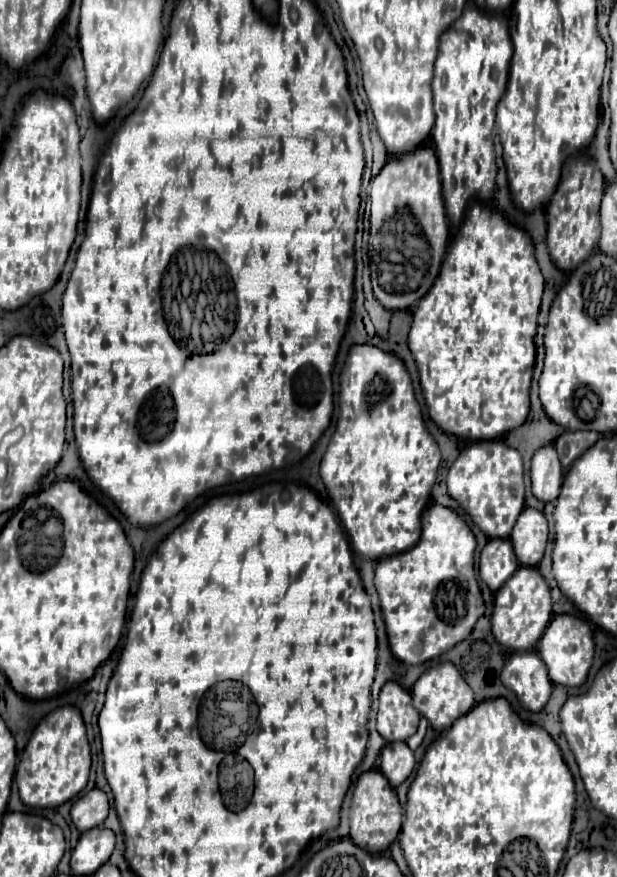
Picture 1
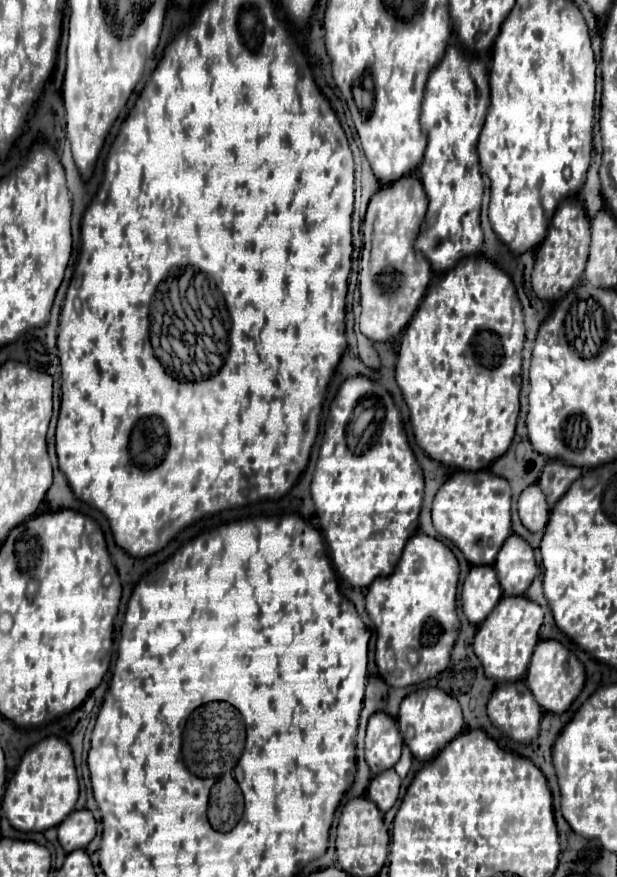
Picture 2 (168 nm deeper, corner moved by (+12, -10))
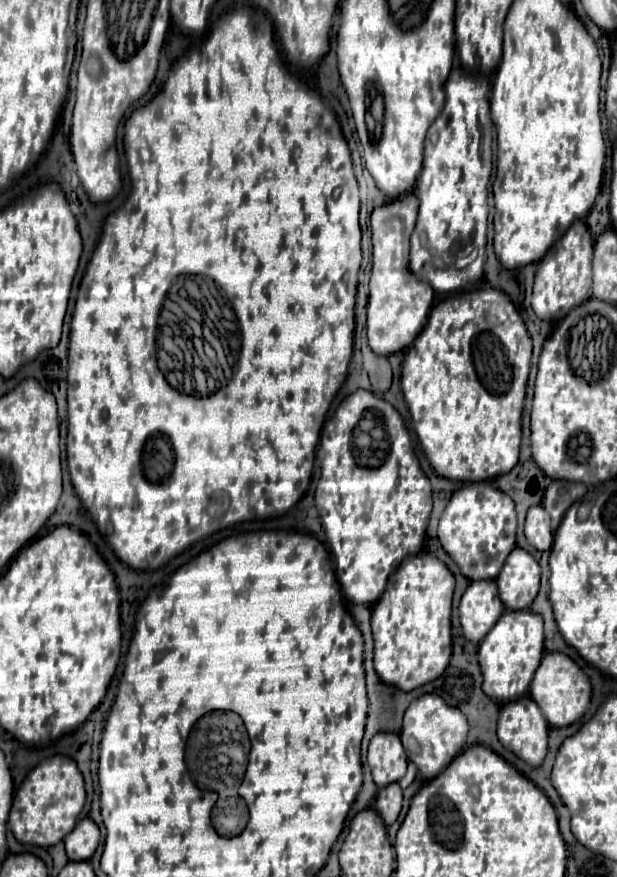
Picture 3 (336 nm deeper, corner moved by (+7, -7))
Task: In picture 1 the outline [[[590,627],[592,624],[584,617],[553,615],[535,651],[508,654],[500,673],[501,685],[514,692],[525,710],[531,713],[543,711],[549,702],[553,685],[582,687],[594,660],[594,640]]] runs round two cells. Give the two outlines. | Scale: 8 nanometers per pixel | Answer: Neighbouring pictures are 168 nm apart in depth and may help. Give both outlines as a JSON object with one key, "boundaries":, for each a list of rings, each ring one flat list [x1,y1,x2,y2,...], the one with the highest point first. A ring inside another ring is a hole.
{"boundaries":[[[568,614,553,615,551,622,538,641,535,649,546,665,549,678,553,685,578,688,583,686,588,670,594,660,594,640,592,640,592,624,584,617,574,617]],[[537,651,508,654,500,673,501,685,511,690,531,713,541,713,549,702,553,683]]]}

